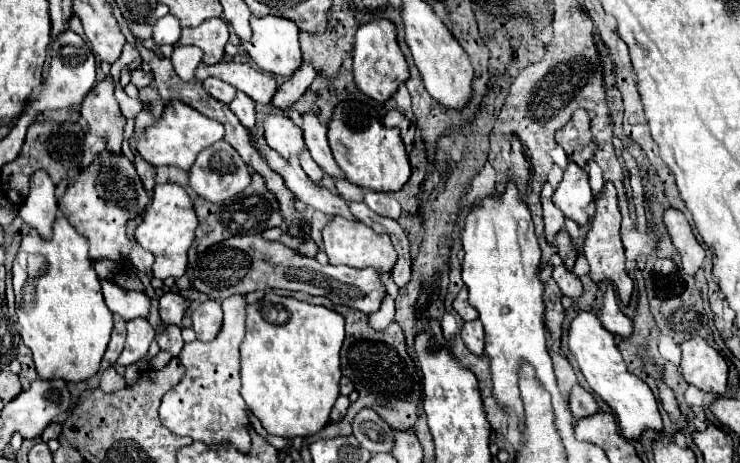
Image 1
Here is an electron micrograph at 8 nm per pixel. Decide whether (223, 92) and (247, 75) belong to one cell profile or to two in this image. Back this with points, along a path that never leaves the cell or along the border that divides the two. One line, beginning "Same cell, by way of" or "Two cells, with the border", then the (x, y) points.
Two cells, with the border (202, 83), (207, 78), (210, 77), (218, 78), (223, 80), (223, 82), (226, 82), (227, 84), (231, 84), (231, 86), (234, 86), (238, 91)

